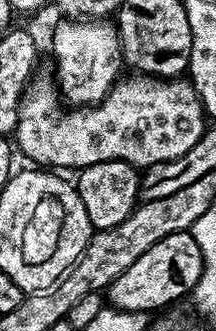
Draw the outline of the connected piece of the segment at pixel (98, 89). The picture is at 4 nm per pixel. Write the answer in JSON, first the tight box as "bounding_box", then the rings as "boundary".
{"bounding_box":[54,18,124,105],"boundary":[[[62,18],[59,21],[54,28],[54,64],[58,67],[56,87],[67,105],[98,104],[118,83],[118,71],[124,68],[118,29],[105,19]]]}

